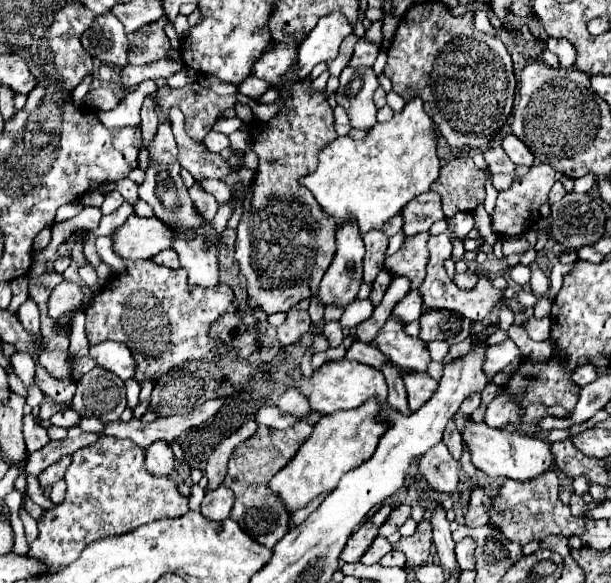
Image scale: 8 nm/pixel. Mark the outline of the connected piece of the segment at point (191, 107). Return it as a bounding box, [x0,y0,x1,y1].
[154,84,236,142]

